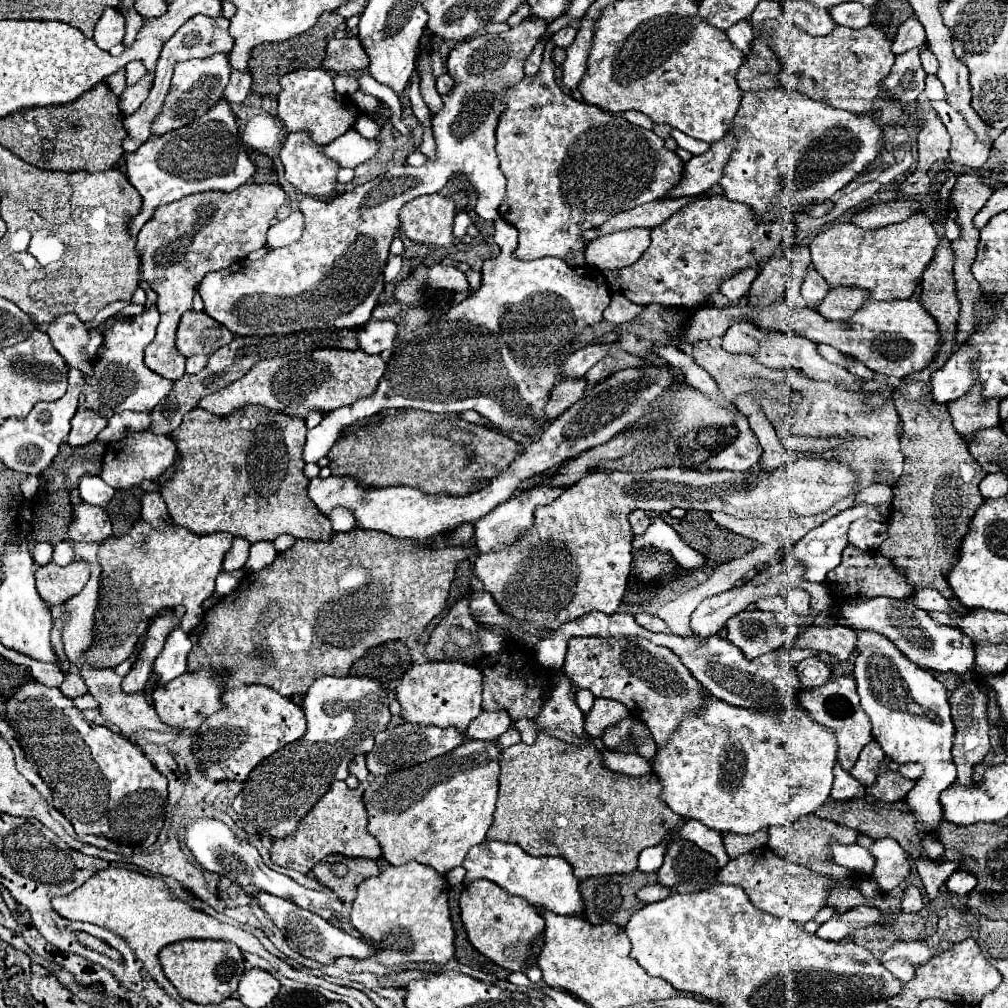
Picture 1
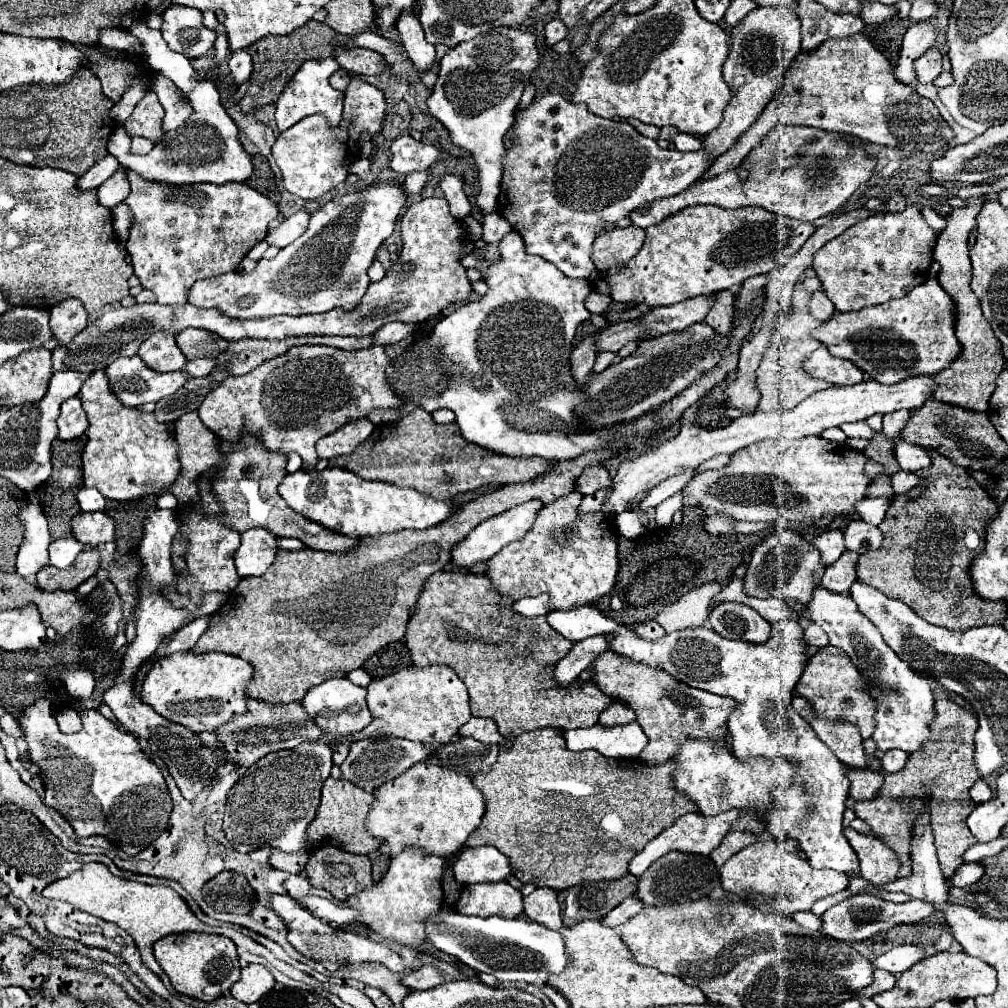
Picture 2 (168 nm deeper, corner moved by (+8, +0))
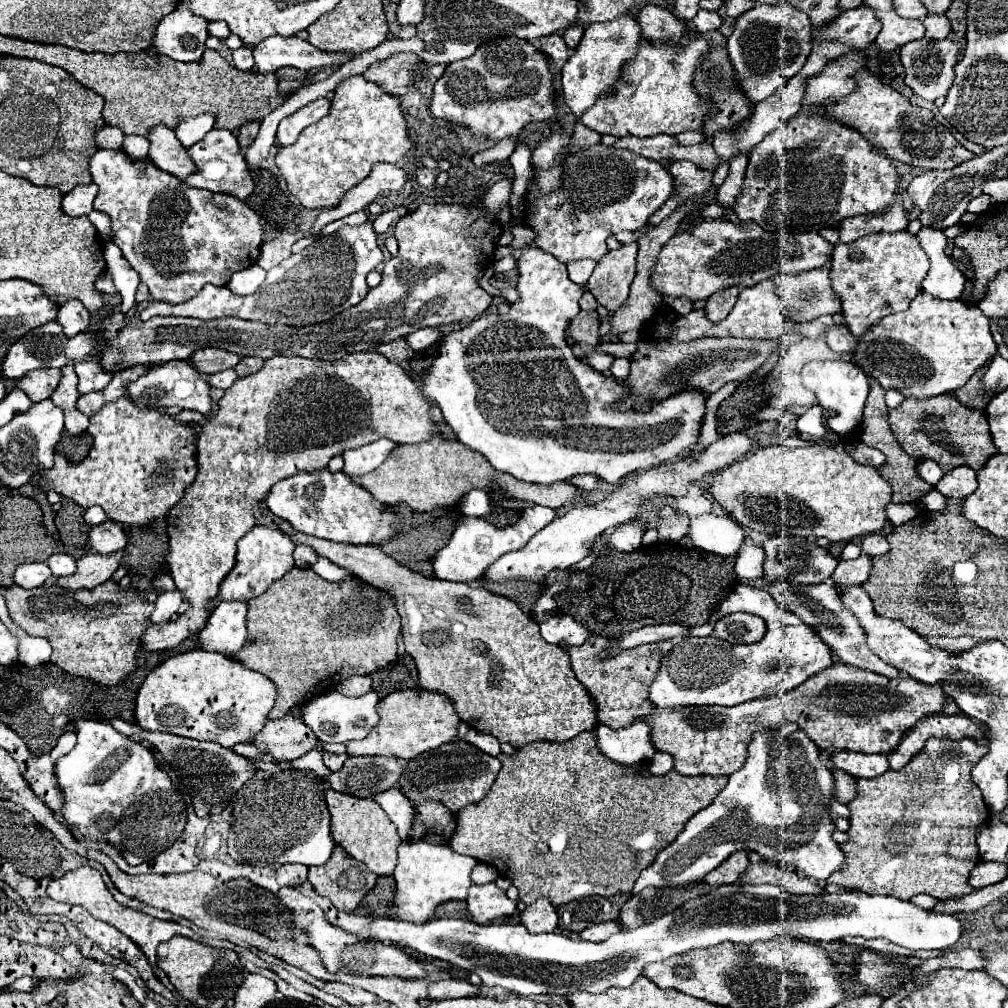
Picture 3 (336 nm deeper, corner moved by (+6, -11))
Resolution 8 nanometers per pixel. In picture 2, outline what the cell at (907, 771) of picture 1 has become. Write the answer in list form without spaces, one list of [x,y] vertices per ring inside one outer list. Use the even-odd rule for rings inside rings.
[[[889,750],[889,752],[885,752],[883,758],[881,758],[881,766],[883,766],[883,770],[887,770],[887,772],[899,772],[899,770],[905,766],[905,760],[907,760],[907,752]]]

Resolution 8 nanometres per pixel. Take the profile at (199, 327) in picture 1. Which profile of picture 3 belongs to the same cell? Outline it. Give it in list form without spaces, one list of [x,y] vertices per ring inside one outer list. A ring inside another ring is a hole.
[[[205,347],[195,351],[195,355],[189,359],[189,363],[193,367],[197,367],[197,371],[201,373],[217,373],[217,371],[225,371],[229,367],[235,367],[239,363],[239,355],[237,353],[229,353],[223,349],[215,349],[215,347]]]

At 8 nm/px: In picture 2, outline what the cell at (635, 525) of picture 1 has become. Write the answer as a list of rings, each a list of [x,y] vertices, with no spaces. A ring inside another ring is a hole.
[[[587,466],[583,474],[577,478],[577,492],[581,494],[593,494],[603,486],[611,484],[611,476],[603,466]]]

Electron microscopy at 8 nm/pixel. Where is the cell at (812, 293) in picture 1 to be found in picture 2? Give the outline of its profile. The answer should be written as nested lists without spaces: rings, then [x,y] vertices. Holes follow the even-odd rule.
[[[815,292],[813,298],[811,298],[811,302],[809,302],[809,310],[811,310],[811,314],[813,314],[817,320],[827,322],[827,320],[833,316],[835,306],[833,306],[833,302],[825,296],[825,292]]]

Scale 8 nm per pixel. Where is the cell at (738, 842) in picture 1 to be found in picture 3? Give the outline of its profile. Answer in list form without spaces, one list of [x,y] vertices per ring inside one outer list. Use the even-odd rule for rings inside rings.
[[[735,851],[733,855],[729,855],[715,871],[711,871],[703,881],[713,885],[713,887],[719,887],[719,885],[727,885],[727,883],[735,883],[739,881],[741,873],[745,871],[745,867],[749,865],[749,855],[747,851]]]

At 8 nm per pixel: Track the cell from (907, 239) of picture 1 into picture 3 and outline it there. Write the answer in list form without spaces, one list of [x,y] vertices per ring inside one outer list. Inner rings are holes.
[[[905,231],[865,235],[855,243],[837,243],[831,259],[831,289],[841,299],[841,313],[847,329],[861,337],[885,315],[905,311],[929,271],[929,259],[919,245],[917,235]]]

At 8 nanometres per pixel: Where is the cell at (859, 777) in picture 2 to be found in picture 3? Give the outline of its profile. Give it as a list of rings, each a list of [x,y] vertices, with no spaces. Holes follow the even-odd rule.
[[[829,765],[829,769],[831,769],[833,777],[835,777],[837,801],[839,801],[839,803],[845,803],[845,805],[851,803],[851,799],[855,799],[855,795],[857,795],[857,779],[851,777],[849,773],[843,773],[841,769],[831,767],[831,765]]]

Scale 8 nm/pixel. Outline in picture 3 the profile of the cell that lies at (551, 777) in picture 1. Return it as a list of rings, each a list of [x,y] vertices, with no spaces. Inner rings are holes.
[[[587,731],[563,743],[535,741],[529,747],[515,749],[513,755],[501,753],[497,759],[503,767],[489,795],[459,811],[457,829],[449,847],[481,863],[495,865],[503,877],[513,881],[525,905],[531,905],[539,897],[547,897],[559,907],[589,895],[611,897],[615,893],[629,893],[639,873],[649,867],[663,847],[675,841],[697,811],[705,809],[717,797],[727,777],[687,777],[675,769],[657,777],[649,773],[647,761],[631,767],[613,763],[597,751],[595,741],[595,731]]]

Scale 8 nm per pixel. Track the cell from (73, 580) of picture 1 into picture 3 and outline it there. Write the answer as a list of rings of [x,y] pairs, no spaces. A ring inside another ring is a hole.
[[[89,553],[77,561],[77,571],[69,577],[59,577],[57,585],[63,589],[93,589],[95,585],[101,585],[111,579],[111,575],[119,567],[117,555],[99,555]]]

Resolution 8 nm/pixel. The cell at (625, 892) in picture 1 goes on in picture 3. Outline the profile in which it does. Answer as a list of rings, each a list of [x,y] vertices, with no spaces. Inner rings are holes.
[[[617,893],[611,897],[585,897],[585,899],[561,905],[557,909],[557,913],[561,915],[561,913],[569,911],[573,915],[571,931],[579,933],[593,923],[619,919],[619,911],[629,897],[631,897],[631,893]]]

